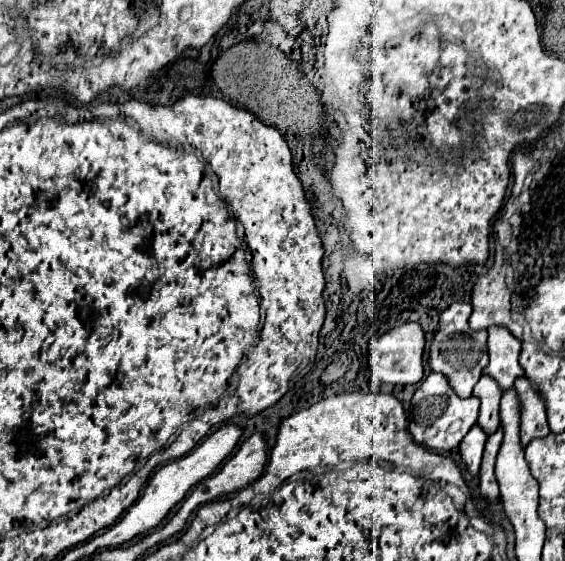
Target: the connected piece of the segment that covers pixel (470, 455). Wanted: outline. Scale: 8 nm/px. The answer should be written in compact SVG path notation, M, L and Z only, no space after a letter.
M473 425L471 431L459 443L461 459L463 459L463 463L467 465L467 471L473 477L477 477L477 473L479 473L479 463L481 463L481 455L483 455L485 441L487 441L487 437L483 437L483 431L477 425Z

